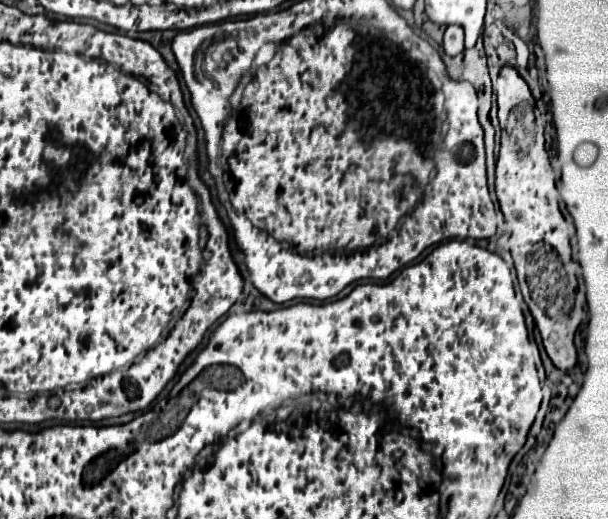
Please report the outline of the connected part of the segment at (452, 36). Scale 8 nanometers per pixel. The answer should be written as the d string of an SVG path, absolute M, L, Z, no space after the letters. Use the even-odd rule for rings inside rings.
M452 24L446 28L444 32L444 42L442 42L446 54L454 56L454 54L460 54L464 50L464 30L462 26L458 24Z

